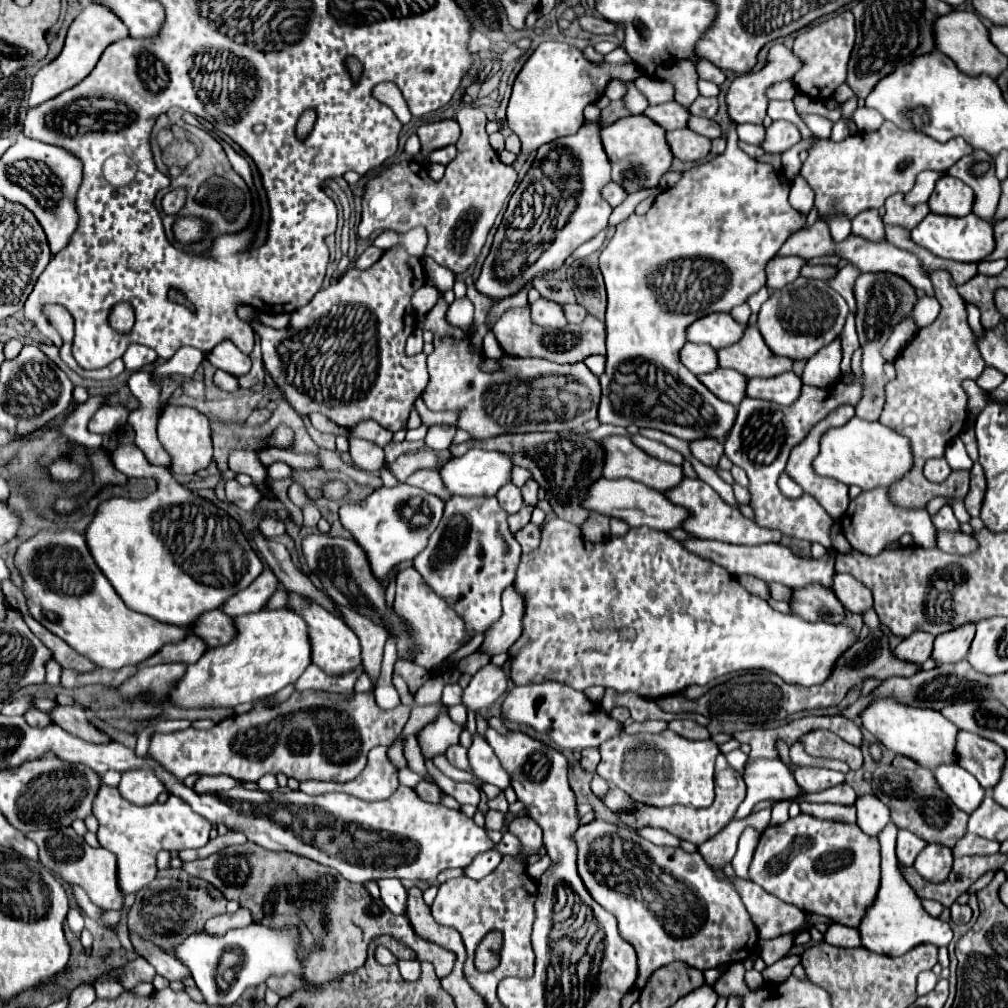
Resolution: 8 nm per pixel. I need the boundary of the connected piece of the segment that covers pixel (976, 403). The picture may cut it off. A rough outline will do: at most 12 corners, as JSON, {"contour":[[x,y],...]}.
{"contour":[[966,379],[962,383],[968,395],[968,411],[978,415],[988,403],[988,393]]}

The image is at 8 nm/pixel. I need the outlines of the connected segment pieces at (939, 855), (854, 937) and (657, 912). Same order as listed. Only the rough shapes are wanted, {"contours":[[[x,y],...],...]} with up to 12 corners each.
{"contours":[[[926,845],[916,857],[916,871],[932,883],[946,881],[952,851]],[[832,923],[824,941],[834,947],[860,947],[858,929]],[[578,827],[578,875],[636,949],[674,961],[756,951],[738,891],[698,851]]]}

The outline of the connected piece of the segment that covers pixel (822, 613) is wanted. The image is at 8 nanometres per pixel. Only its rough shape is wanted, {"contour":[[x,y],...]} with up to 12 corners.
{"contour":[[814,583],[794,589],[790,611],[810,623],[840,623],[834,591]]}

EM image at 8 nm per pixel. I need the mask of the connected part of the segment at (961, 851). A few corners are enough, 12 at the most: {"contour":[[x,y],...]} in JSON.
{"contour":[[966,833],[954,847],[956,857],[994,855],[1000,843]]}

